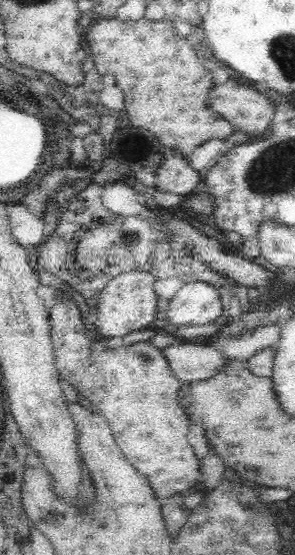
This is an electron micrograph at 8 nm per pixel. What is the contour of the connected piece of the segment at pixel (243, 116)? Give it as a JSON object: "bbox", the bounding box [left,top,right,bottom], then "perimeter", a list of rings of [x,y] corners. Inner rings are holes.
{"bbox":[209,79,275,139],"perimeter":[[[231,79],[227,80],[225,85],[217,85],[211,93],[209,93],[209,105],[215,113],[219,113],[223,119],[233,124],[235,130],[246,133],[249,137],[259,139],[271,125],[271,120],[275,117],[275,103],[273,97],[263,91],[262,88],[251,88],[240,85]]]}

